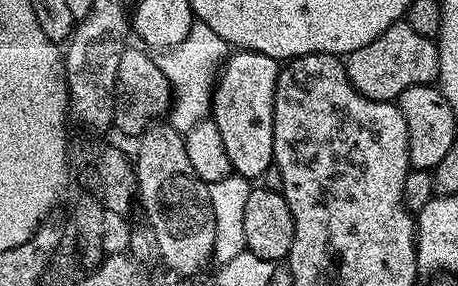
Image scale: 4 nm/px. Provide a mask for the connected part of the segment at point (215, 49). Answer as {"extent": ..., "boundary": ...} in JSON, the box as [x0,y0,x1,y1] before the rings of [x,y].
{"extent":[157,19,229,134],"boundary":[[[196,19],[184,41],[157,56],[160,71],[164,71],[171,88],[168,122],[180,134],[187,134],[196,124],[209,118],[217,76],[229,53],[227,42],[216,35],[204,19]]]}

